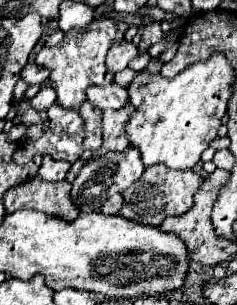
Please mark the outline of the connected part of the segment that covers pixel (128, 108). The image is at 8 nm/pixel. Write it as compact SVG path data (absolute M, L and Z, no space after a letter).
M129 102L119 110L103 112L103 120L101 120L103 144L99 146L99 150L93 152L93 156L87 162L103 156L105 152L123 152L127 148L127 138L123 136L123 128L131 114L133 114L133 106Z

